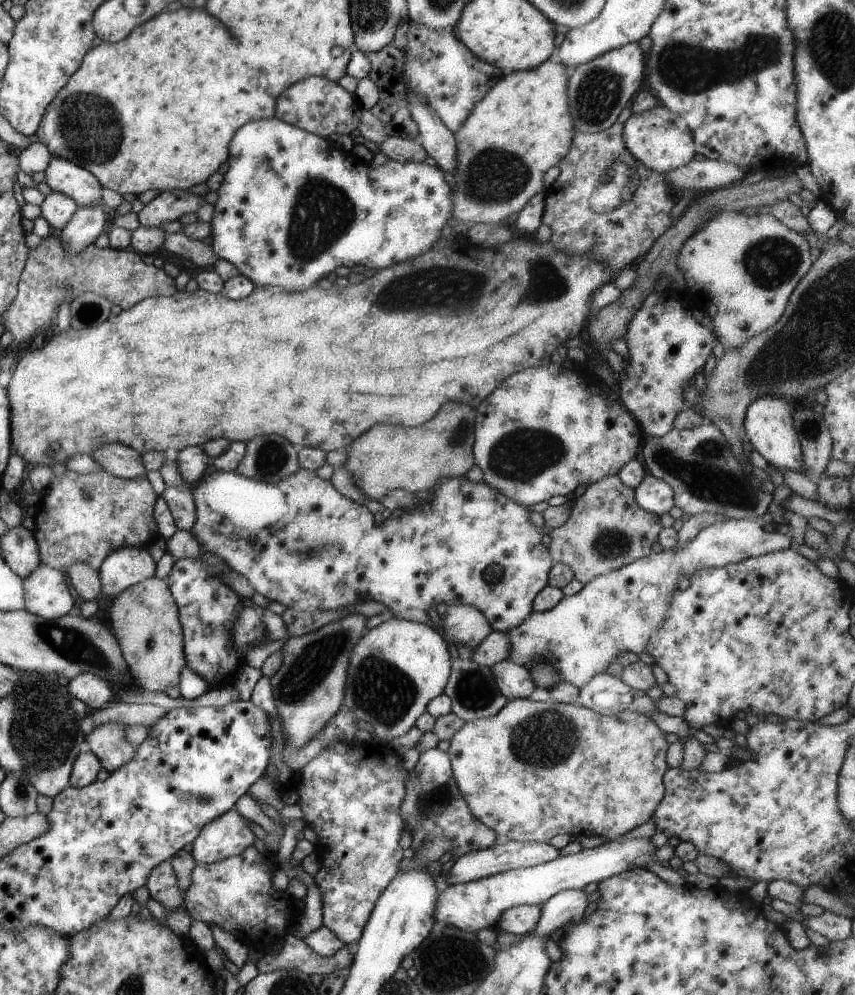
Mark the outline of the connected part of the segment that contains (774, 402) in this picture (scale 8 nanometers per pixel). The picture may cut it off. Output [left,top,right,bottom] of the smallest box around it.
[742,395,804,474]

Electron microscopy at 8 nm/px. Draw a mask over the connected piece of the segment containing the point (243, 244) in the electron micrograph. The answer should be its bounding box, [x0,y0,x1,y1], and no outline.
[210,116,452,292]

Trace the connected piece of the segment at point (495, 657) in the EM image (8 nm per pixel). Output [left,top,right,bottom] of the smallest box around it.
[456,630,510,667]

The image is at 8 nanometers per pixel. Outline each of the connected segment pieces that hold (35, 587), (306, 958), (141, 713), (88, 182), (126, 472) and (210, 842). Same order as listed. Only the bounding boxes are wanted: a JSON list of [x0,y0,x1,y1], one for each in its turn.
[[22,562,73,619],[256,933,352,977],[79,701,169,734],[43,157,103,207],[89,444,147,479],[190,806,255,864]]

